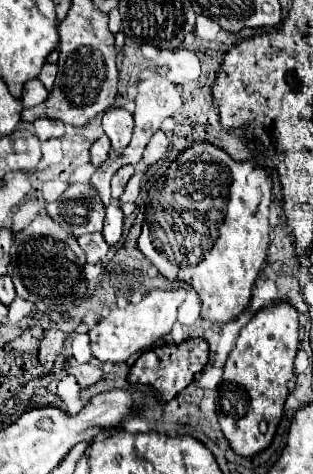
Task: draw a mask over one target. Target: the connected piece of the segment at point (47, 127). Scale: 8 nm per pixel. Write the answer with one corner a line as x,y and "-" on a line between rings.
37,118
33,122
35,126
35,134
39,140
49,140
49,138
61,138
63,136
63,128
65,124
63,122
57,122
57,120
51,120
51,118

